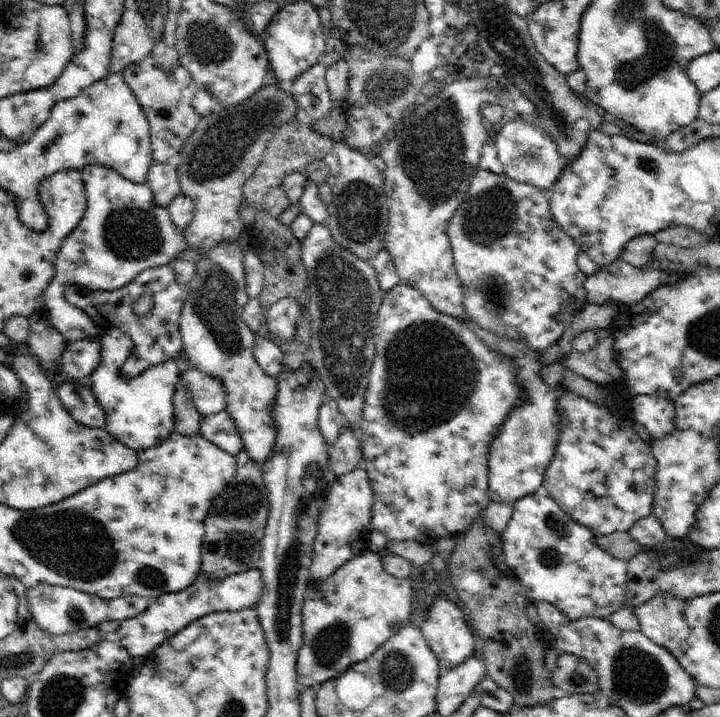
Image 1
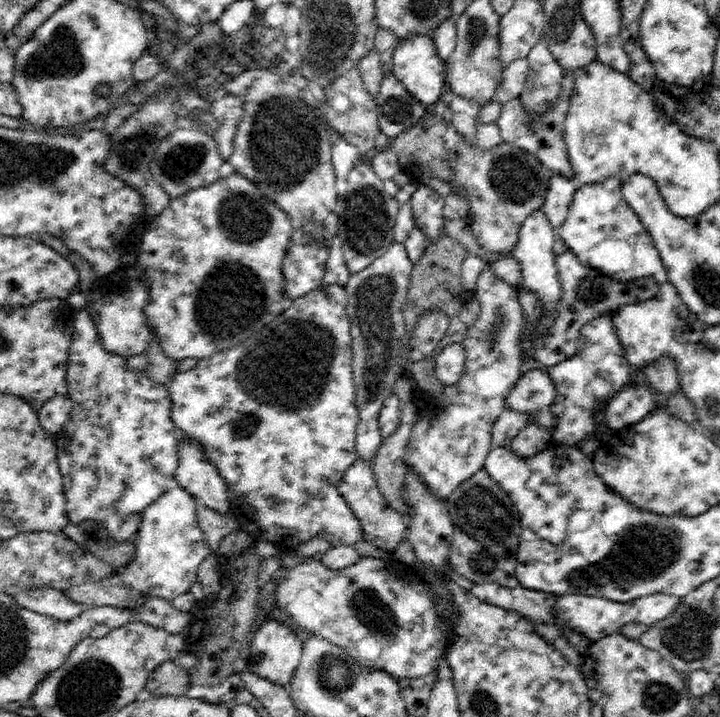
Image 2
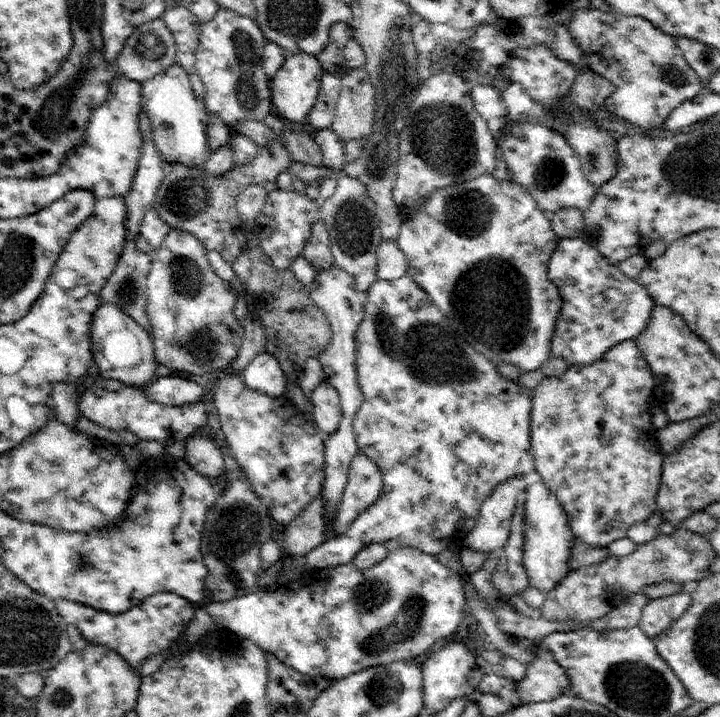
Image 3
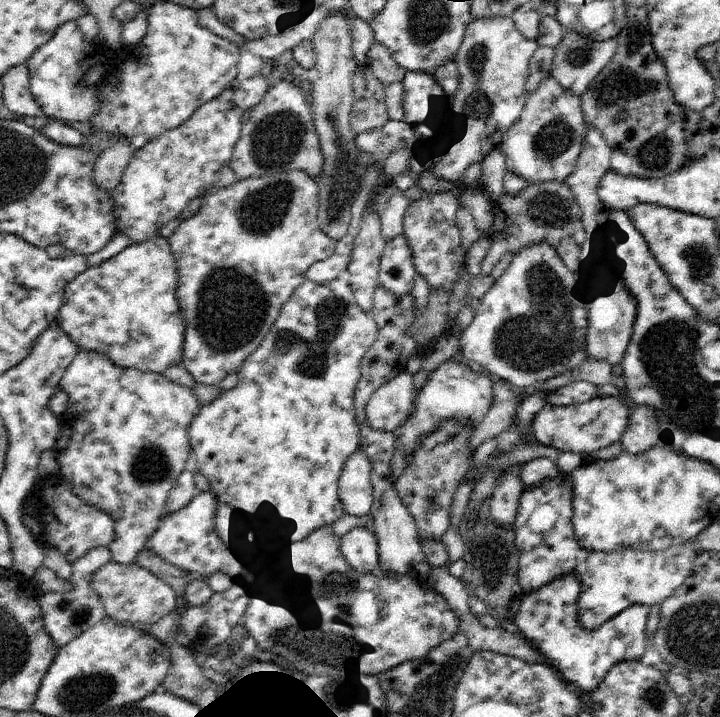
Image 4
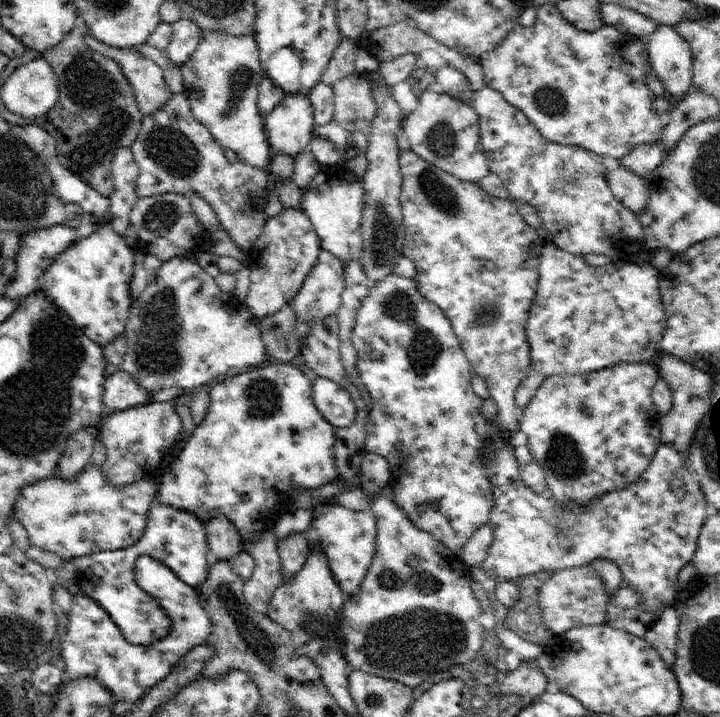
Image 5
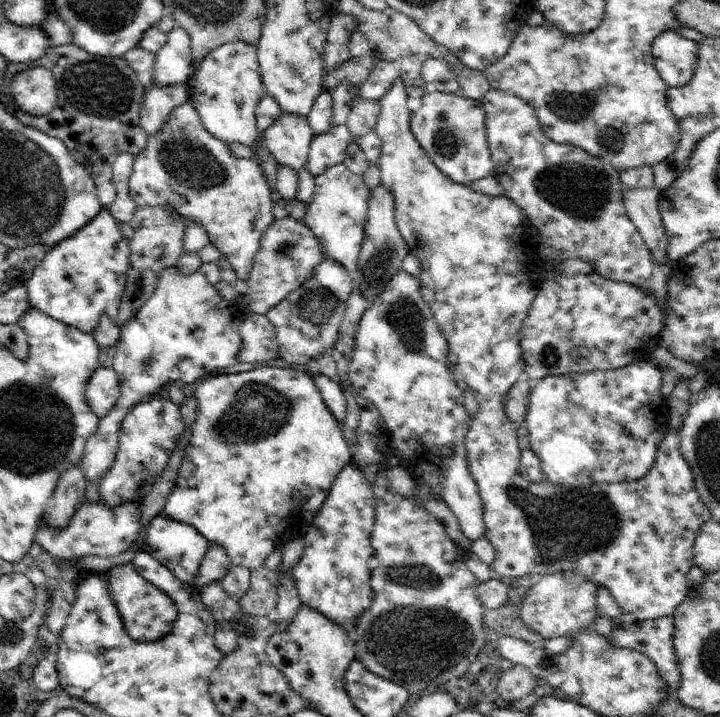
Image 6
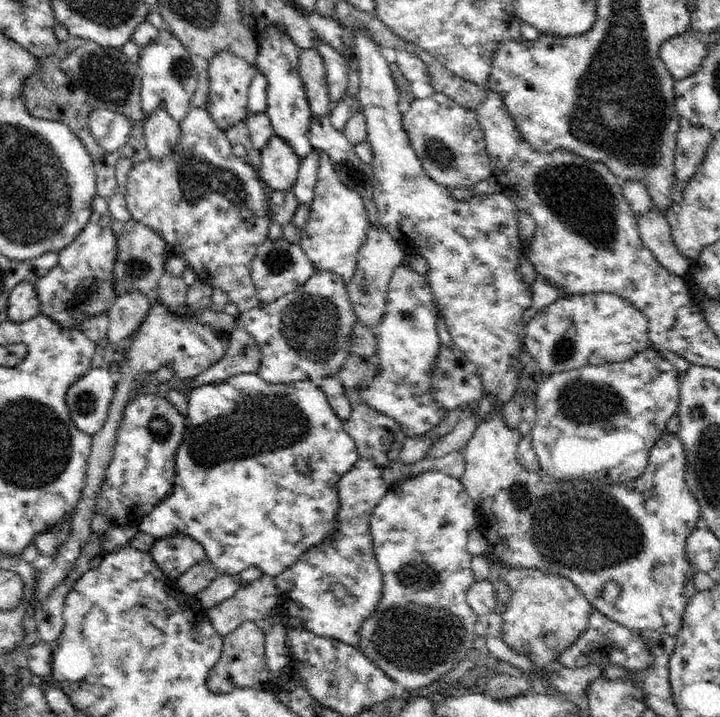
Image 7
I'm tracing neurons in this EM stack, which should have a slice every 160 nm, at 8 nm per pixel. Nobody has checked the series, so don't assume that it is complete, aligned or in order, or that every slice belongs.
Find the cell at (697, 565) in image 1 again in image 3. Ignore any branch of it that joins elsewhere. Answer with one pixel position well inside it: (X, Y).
(659, 614)

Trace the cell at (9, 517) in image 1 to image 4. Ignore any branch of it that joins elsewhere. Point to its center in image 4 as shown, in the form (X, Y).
(609, 582)

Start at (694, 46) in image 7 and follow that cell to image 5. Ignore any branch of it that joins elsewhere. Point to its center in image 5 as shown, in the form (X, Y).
(670, 56)

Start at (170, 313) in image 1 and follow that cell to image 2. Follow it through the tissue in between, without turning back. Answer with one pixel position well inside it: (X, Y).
(586, 294)

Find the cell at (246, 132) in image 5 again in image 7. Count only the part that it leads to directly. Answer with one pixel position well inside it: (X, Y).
(229, 77)

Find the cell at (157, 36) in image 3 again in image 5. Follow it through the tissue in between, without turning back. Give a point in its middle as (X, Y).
(148, 79)

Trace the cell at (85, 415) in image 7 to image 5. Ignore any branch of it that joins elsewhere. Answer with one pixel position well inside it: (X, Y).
(122, 393)

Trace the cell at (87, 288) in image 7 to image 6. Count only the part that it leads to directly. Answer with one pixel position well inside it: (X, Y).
(80, 280)

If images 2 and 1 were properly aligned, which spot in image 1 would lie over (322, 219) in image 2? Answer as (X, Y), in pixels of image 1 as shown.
(401, 216)

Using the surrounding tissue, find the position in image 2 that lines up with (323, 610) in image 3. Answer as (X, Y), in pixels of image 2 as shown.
(398, 605)

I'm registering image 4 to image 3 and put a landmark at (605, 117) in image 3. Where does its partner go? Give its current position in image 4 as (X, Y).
(114, 117)

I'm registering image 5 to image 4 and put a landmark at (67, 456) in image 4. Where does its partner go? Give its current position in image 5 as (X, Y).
(652, 456)

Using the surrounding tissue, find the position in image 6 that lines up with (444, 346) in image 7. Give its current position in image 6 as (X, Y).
(440, 343)

